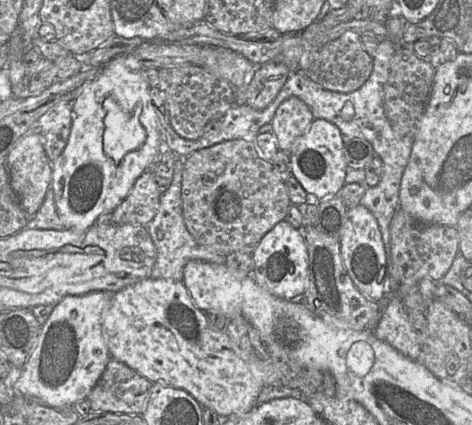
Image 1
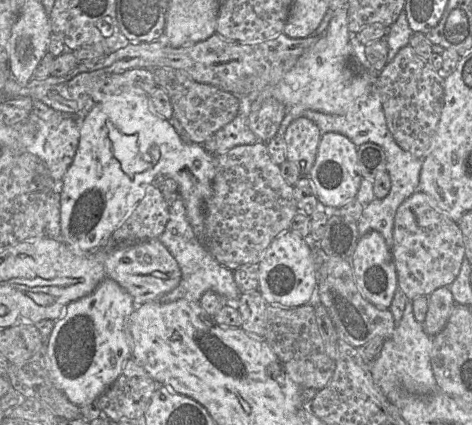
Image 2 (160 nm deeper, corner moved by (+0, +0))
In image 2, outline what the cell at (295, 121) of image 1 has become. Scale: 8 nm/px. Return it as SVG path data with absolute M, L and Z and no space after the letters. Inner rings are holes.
M307 117L294 119L284 133L286 158L294 163L301 177L307 177L316 158L322 132Z

